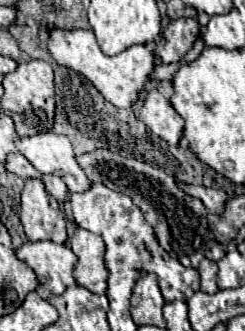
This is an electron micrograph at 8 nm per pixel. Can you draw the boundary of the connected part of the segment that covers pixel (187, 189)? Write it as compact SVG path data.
M176 181L176 183L184 193L200 199L210 213L214 213L214 215L222 215L224 213L224 205L228 201L228 193L226 191L202 187L202 185L188 185L188 183L182 183L182 181Z

